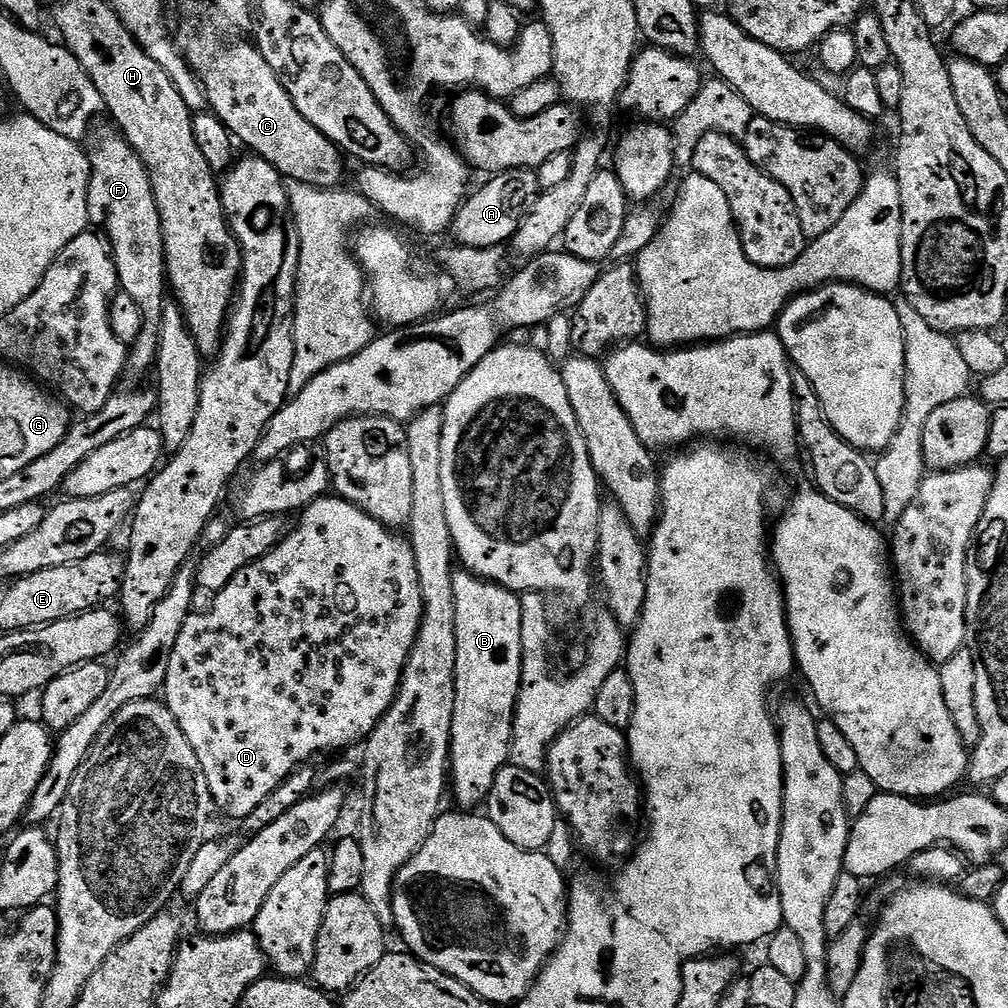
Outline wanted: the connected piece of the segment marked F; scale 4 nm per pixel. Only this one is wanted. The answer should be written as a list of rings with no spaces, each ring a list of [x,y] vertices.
[[[99,124],[86,137],[88,161],[92,167],[92,177],[88,183],[88,219],[93,225],[104,227],[102,232],[112,250],[119,291],[130,294],[130,298],[138,302],[138,310],[144,319],[138,338],[129,347],[123,374],[125,381],[140,382],[156,366],[162,310],[166,303],[164,292],[166,296],[169,291],[162,222],[150,174],[142,158],[128,145],[128,140],[115,124]]]

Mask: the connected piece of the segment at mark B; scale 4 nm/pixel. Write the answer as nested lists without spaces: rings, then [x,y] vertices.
[[[456,570],[452,573],[454,586],[454,626],[458,634],[458,658],[456,659],[456,681],[454,682],[454,722],[450,734],[450,792],[456,795],[456,800],[461,809],[476,810],[487,801],[490,790],[494,786],[494,778],[509,763],[512,754],[512,731],[514,730],[514,714],[520,693],[520,679],[522,678],[522,606],[521,597],[517,593],[504,588],[500,584],[493,584],[490,580],[482,580],[479,576],[472,575],[467,570]]]

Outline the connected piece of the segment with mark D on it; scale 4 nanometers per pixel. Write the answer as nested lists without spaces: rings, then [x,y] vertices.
[[[335,494],[318,497],[309,508],[299,513],[298,519],[300,521],[293,528],[291,525],[284,539],[279,540],[267,554],[238,570],[228,585],[211,597],[212,605],[205,612],[196,610],[186,618],[182,634],[178,634],[174,654],[170,654],[170,670],[166,670],[164,679],[163,703],[168,705],[170,714],[174,714],[182,734],[186,734],[186,742],[194,746],[198,762],[202,762],[202,774],[206,774],[213,805],[219,811],[221,808],[226,815],[233,816],[236,822],[242,822],[251,812],[258,810],[258,805],[266,802],[266,798],[270,798],[270,794],[286,782],[294,769],[305,767],[319,752],[340,754],[343,748],[367,740],[398,694],[404,667],[422,622],[424,607],[422,586],[418,586],[418,566],[411,543],[403,535],[394,535],[387,524],[378,522],[349,500]]]

